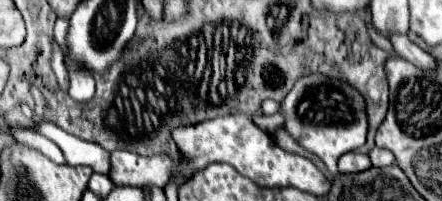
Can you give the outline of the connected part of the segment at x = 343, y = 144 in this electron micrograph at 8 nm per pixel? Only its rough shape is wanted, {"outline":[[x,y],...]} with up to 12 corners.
{"outline":[[323,74],[285,96],[285,130],[337,176],[367,140],[357,88]]}

